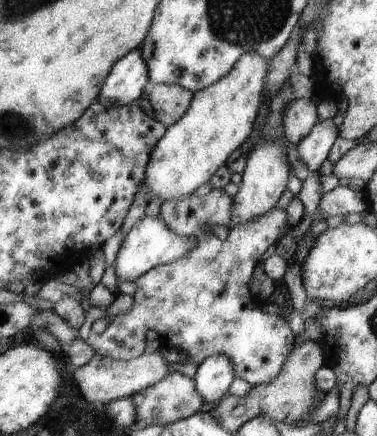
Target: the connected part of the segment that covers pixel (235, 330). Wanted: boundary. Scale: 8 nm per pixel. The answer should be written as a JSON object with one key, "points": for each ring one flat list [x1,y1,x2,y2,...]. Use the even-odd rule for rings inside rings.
{"points":[[212,188,210,193,204,196,191,195,166,200,161,205,159,217,164,220,164,223,167,223,166,227,170,231,181,236,195,238,197,246,181,258,156,266,138,278,135,281,137,289,133,295,133,306,120,315,111,315,103,333,94,334,91,327,92,323,96,319,100,319,105,312,99,307,91,306,86,313,86,322,77,331,78,337,88,343,98,357,130,361,145,352,146,331,152,329,159,333,161,340,165,338,163,345,172,347,172,349,180,349,186,353,194,365,199,366,206,358,213,355,224,354,231,359,235,377,244,379,251,386,271,382,280,375,286,365,286,361,295,347,296,336,284,317,276,314,268,315,266,311,262,311,261,307,254,305,256,301,254,301,252,293,248,291,248,283,252,279,256,263,266,253,266,249,277,245,282,235,287,234,286,210,274,208,251,222,236,225,233,197,226,195,224,189],[214,225,224,225,229,228,226,239,220,239,212,233,211,227]]}

